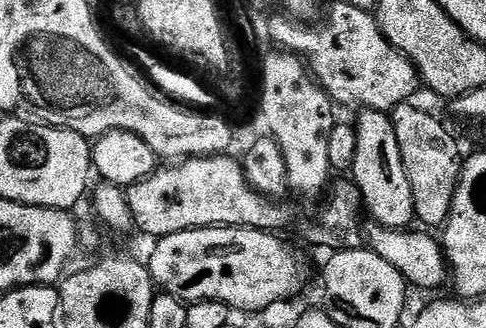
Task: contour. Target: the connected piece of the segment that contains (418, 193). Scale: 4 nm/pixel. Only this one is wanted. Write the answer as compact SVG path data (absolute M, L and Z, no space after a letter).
M411 101L403 102L390 112L394 124L394 136L398 136L398 152L402 152L402 164L410 180L410 192L414 200L415 221L421 227L443 227L454 204L454 192L460 180L462 153L456 138L435 118Z

